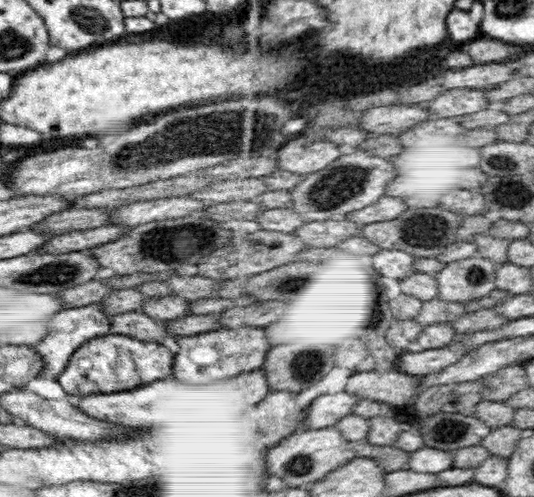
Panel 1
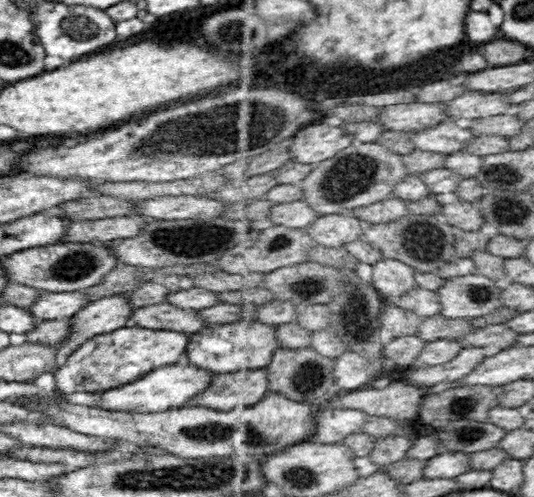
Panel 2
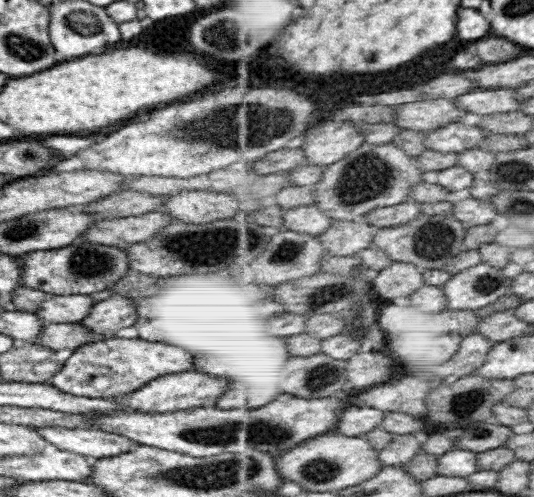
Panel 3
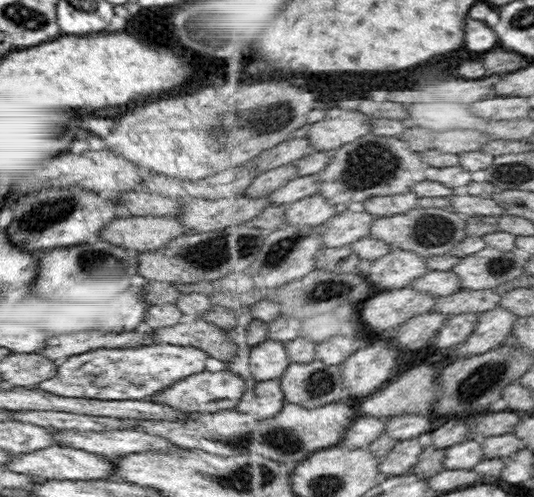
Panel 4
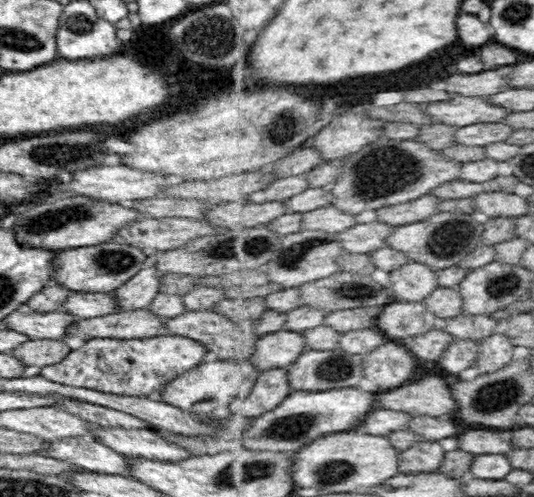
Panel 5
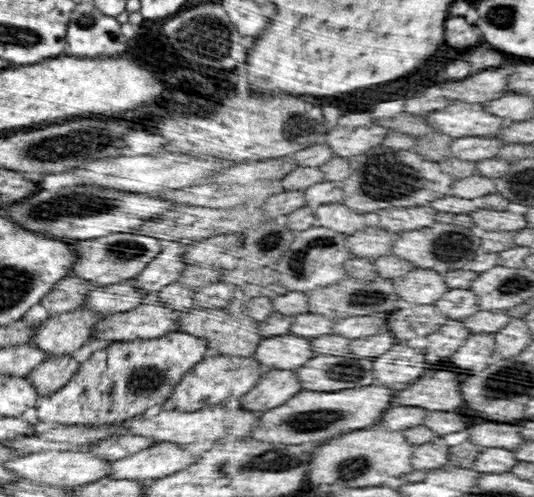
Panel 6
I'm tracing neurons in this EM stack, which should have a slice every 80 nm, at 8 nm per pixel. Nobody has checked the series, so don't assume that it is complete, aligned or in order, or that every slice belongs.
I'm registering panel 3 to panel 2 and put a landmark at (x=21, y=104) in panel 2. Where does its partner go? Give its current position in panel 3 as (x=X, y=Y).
(x=29, y=100)

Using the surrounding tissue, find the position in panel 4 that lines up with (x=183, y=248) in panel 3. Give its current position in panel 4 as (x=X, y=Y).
(x=179, y=256)

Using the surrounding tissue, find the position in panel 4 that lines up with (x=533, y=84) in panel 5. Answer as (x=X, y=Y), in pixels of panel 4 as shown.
(x=532, y=91)

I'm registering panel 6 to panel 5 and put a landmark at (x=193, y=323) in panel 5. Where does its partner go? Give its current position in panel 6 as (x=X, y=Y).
(x=190, y=319)

